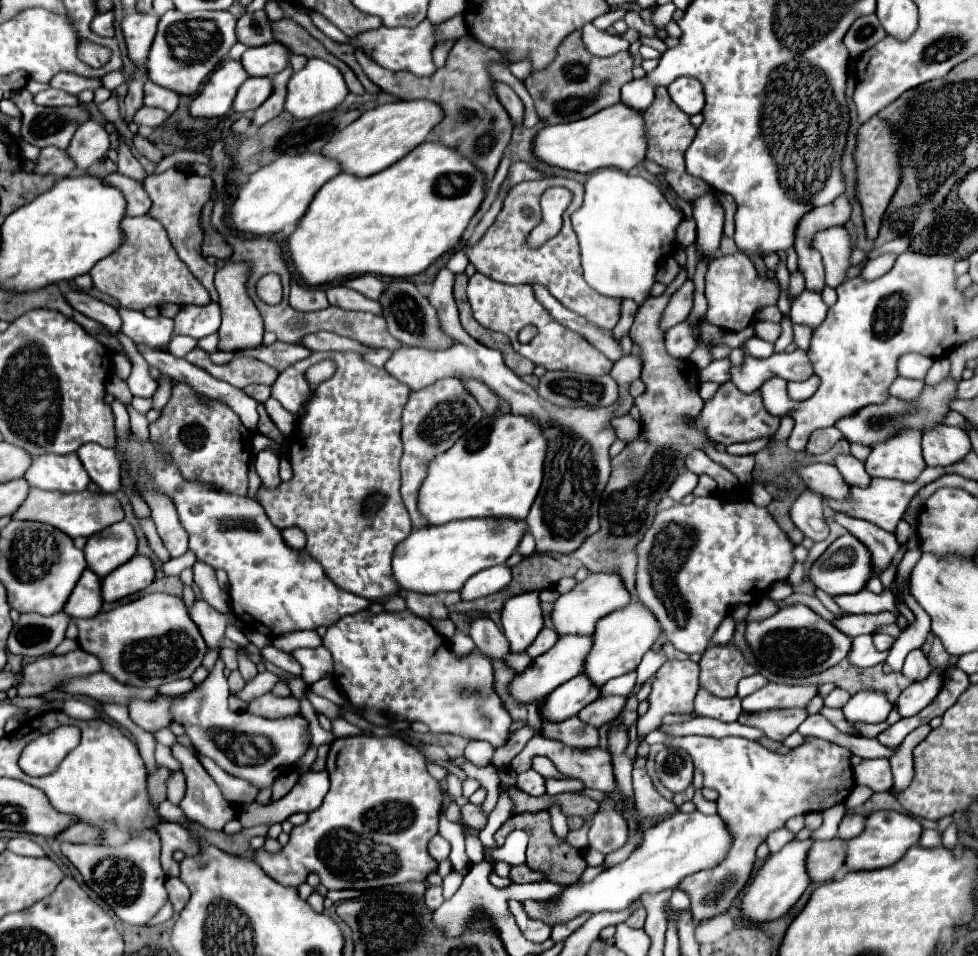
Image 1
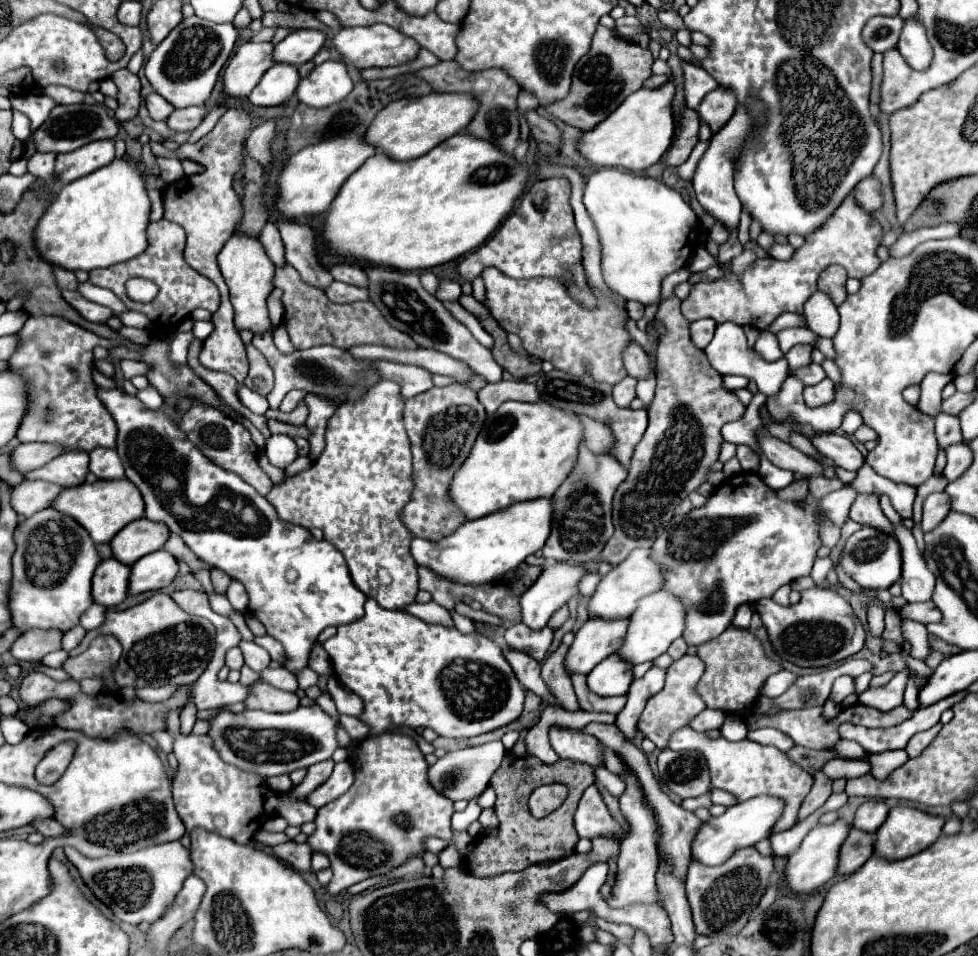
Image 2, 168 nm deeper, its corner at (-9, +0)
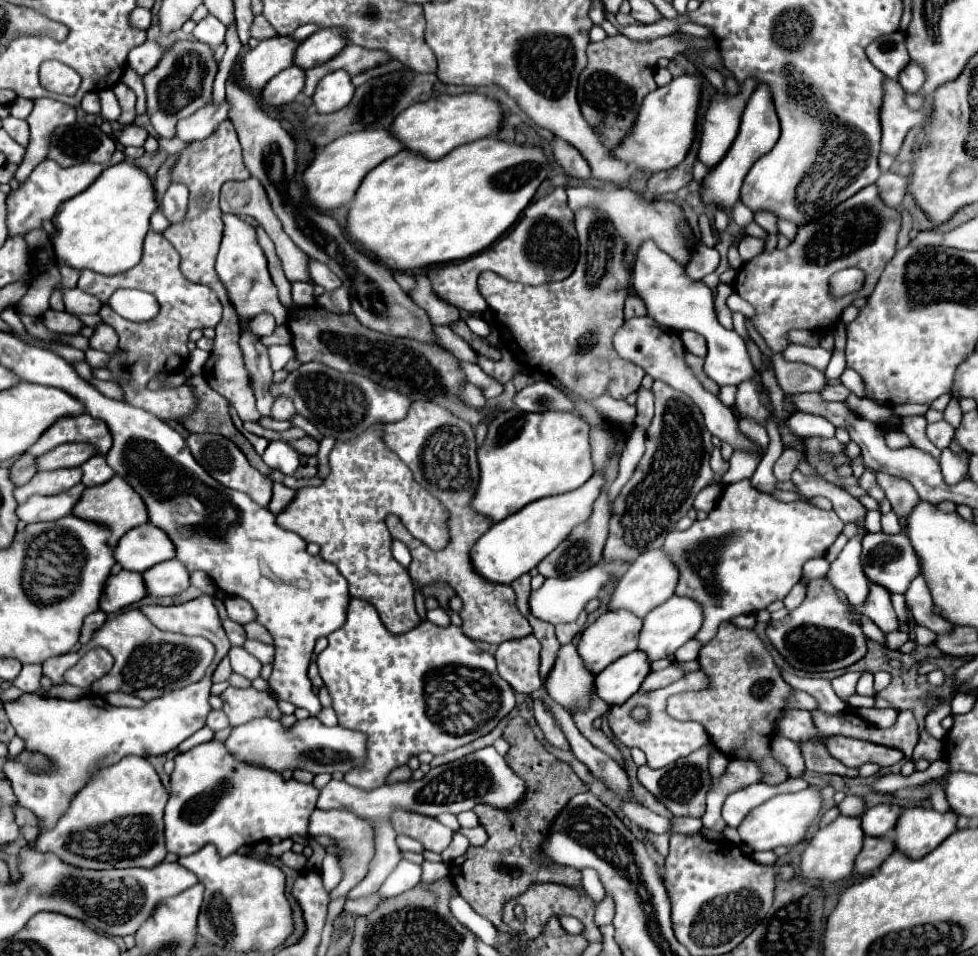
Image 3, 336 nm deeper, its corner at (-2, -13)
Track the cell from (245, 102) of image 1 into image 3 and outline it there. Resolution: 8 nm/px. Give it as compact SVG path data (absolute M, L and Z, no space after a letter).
M291 65L285 71L281 71L279 75L275 75L263 87L259 101L263 107L283 107L283 105L295 101L295 97L303 91L303 83L305 83L305 71Z

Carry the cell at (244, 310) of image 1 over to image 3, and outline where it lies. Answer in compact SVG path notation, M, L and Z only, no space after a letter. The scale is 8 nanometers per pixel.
M229 213L223 215L223 221L225 221L225 233L223 233L223 243L217 255L215 269L231 297L231 303L235 305L239 319L249 321L259 313L271 313L276 318L277 325L285 325L289 313L277 299L277 289L267 271L267 259L255 237L255 227Z

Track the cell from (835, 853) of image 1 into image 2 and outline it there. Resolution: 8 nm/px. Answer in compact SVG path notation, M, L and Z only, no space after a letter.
M856 828L850 830L846 844L842 844L838 872L840 874L856 872L872 854L874 854L874 834L862 832L862 830L856 830Z

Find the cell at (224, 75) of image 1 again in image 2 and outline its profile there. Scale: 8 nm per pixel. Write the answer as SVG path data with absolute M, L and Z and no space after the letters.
M244 42L232 56L224 72L226 94L246 100L254 86L260 82L262 74L276 64L272 58L272 42Z

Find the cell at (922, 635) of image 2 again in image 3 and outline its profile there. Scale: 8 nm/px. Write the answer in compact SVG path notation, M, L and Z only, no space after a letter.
M871 583L869 597L867 597L865 605L859 607L857 611L867 615L869 619L873 619L883 633L899 631L899 619L893 611L893 605L891 605L891 593L887 589L883 589L881 585Z

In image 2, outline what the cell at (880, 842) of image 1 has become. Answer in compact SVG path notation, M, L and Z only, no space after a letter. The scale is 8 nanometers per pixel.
M896 806L890 810L886 822L876 832L878 838L874 842L874 854L888 858L888 860L902 860L902 858L914 856L926 850L930 844L934 844L940 838L944 822L946 822L944 816L934 816L912 806Z

